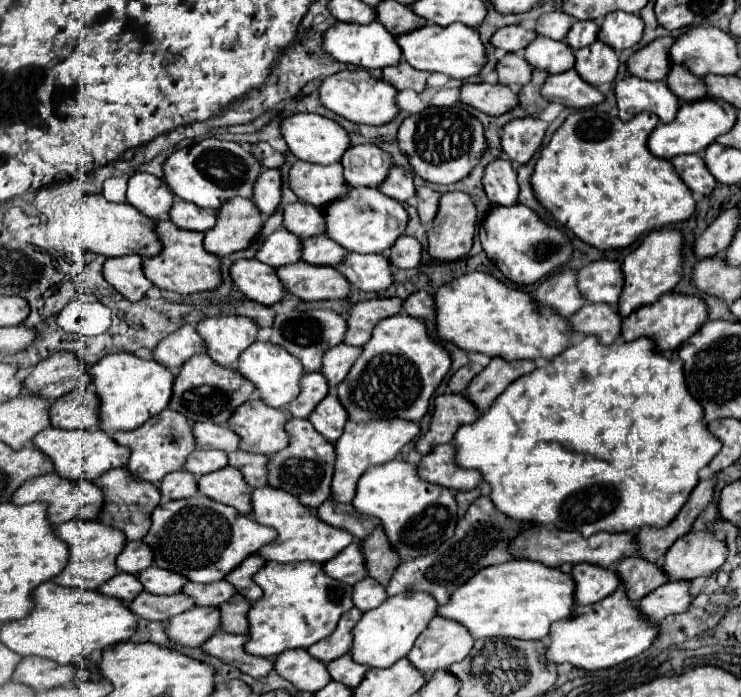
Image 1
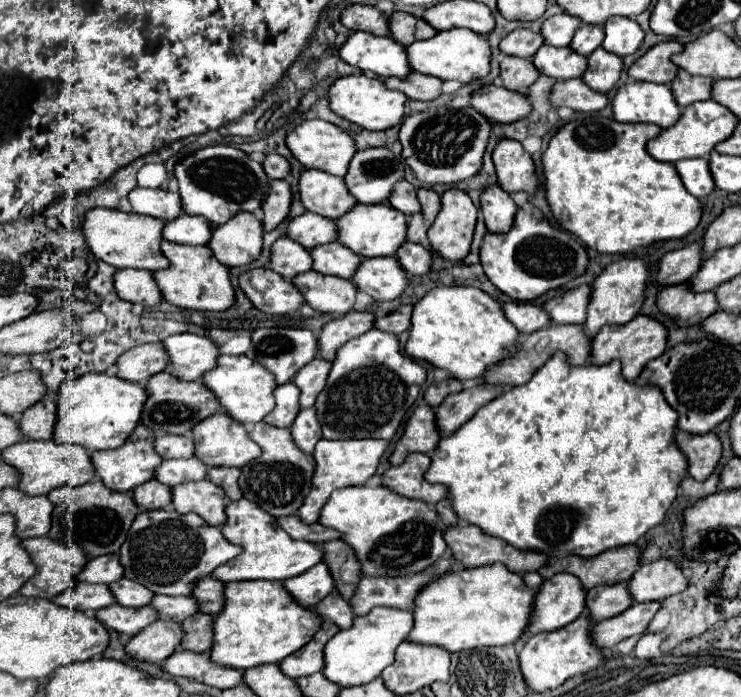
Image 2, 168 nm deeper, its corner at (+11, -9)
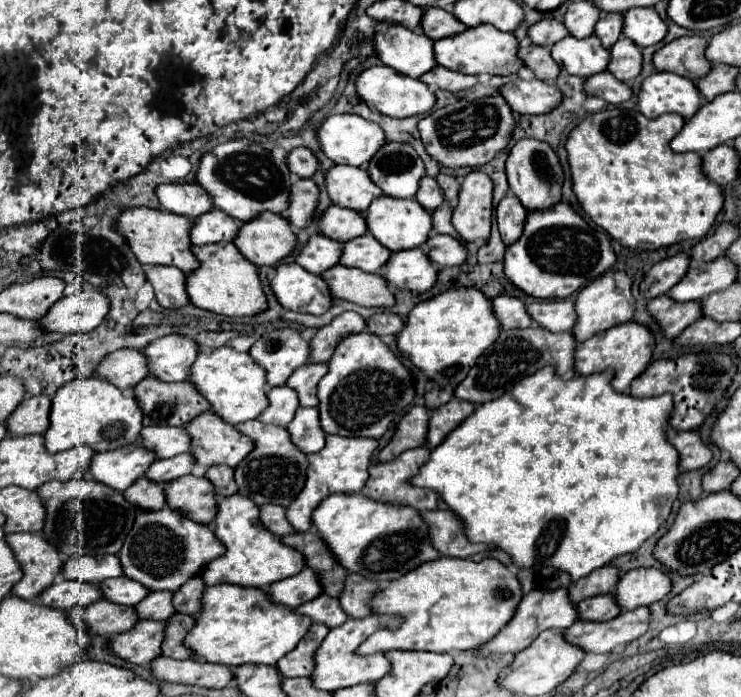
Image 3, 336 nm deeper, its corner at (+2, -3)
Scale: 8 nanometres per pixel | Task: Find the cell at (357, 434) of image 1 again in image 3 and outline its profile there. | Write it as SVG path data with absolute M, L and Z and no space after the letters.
M326 436L326 446L308 456L308 470L306 470L306 486L302 494L290 502L286 508L286 518L294 526L294 532L306 532L312 528L312 510L320 504L320 500L328 494L354 494L360 492L368 480L368 466L370 456L378 448L378 442L372 438L344 438L344 436Z

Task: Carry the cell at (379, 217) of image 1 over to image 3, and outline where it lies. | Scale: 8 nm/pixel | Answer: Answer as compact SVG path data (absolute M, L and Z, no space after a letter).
M380 196L372 202L372 206L366 212L366 224L370 234L382 242L392 252L418 248L428 240L428 232L432 230L432 216L428 210L424 210L416 200L400 200L390 196Z

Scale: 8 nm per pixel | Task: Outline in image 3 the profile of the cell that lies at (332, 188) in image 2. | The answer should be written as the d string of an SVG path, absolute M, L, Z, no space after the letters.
M334 166L326 174L326 188L334 204L366 212L370 202L382 196L382 190L370 180L364 168Z

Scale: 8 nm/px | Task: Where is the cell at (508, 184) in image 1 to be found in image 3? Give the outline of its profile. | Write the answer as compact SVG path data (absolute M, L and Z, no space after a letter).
M514 194L502 198L502 202L496 208L496 222L500 228L502 242L506 246L514 244L522 236L524 220L526 220L526 208L518 202L518 198Z

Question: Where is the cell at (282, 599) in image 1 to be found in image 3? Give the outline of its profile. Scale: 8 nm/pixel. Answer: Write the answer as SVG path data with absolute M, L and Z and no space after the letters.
M230 584L206 588L206 598L202 598L202 614L194 618L196 624L186 634L184 646L192 650L194 658L224 666L274 666L282 656L296 648L298 640L302 640L310 628L310 618L298 616L288 606L272 604L264 590Z

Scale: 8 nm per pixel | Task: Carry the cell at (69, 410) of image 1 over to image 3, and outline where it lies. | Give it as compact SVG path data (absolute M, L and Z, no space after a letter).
M32 396L24 398L20 406L10 414L6 420L10 436L26 436L26 434L44 434L48 428L48 414L50 414L50 398L46 396Z

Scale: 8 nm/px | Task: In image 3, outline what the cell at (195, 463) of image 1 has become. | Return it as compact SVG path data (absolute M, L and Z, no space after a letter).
M186 452L186 454L178 454L174 458L166 458L166 460L154 460L144 476L156 484L166 484L174 478L190 474L192 466L194 466L194 456L190 452Z

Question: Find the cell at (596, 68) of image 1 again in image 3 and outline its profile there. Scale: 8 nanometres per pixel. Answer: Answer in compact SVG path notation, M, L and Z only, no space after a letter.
M620 38L614 46L612 46L612 60L608 70L622 82L636 78L642 72L642 50L630 42L628 38Z

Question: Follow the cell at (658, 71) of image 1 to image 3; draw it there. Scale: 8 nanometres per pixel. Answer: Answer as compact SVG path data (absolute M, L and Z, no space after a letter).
M682 36L654 54L654 66L660 72L674 72L698 82L712 68L704 56L706 46L708 42L702 36Z

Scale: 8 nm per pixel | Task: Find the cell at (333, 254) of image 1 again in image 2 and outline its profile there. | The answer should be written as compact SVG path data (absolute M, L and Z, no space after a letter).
M339 242L315 246L313 250L309 250L309 254L313 256L313 270L315 272L331 274L331 276L347 278L347 280L353 276L355 268L361 262L361 256L357 256L349 248L341 246Z

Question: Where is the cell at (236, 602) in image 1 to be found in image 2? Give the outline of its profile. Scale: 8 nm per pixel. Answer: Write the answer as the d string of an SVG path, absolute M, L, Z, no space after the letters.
M197 612L195 616L189 616L181 626L185 628L185 638L181 642L181 650L193 650L193 652L207 652L213 646L213 614Z

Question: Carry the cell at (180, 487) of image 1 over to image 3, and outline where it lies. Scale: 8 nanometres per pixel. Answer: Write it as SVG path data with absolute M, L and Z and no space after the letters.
M138 478L130 488L126 488L124 498L132 502L132 506L138 506L142 510L160 510L166 506L164 488L160 484L154 484L148 478Z

